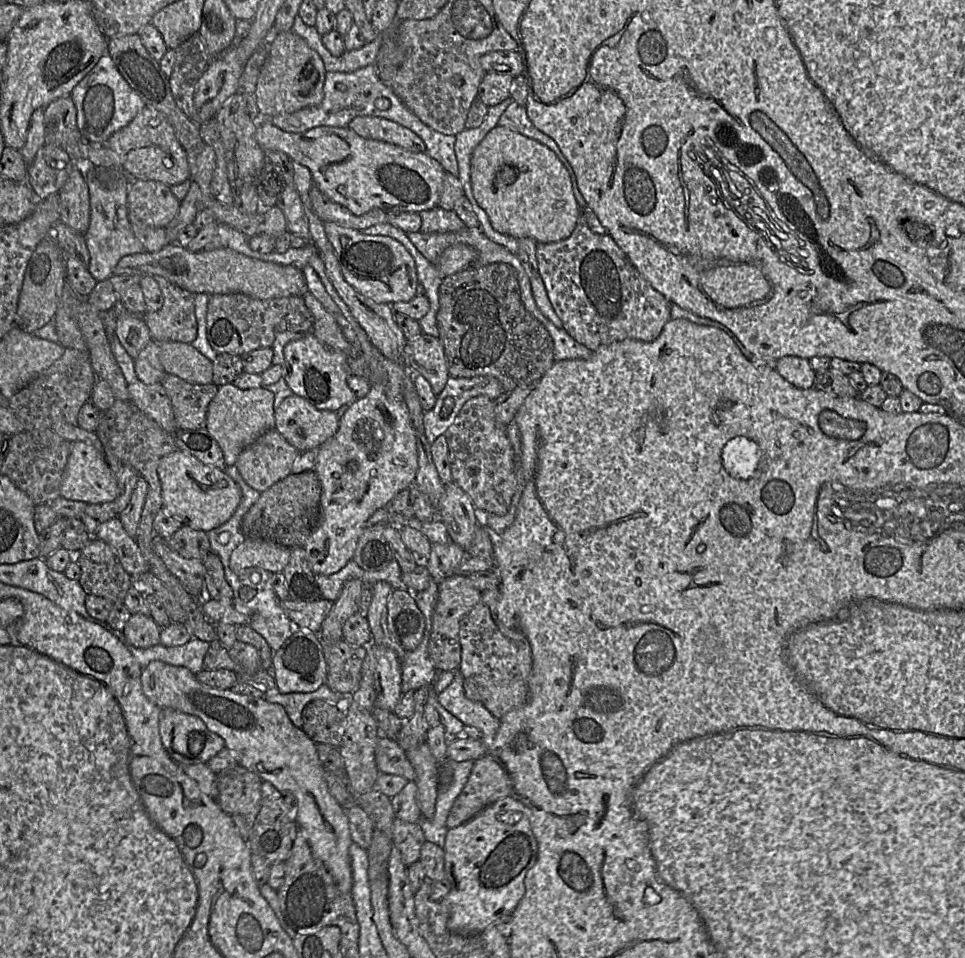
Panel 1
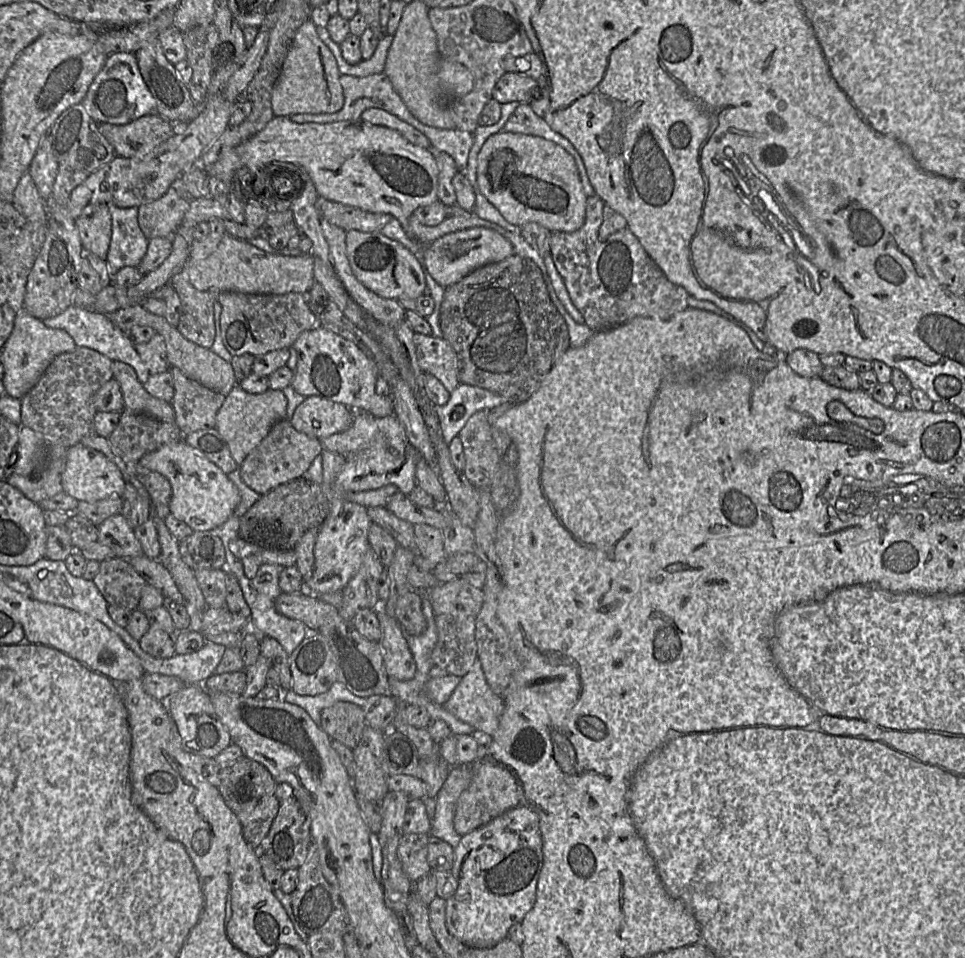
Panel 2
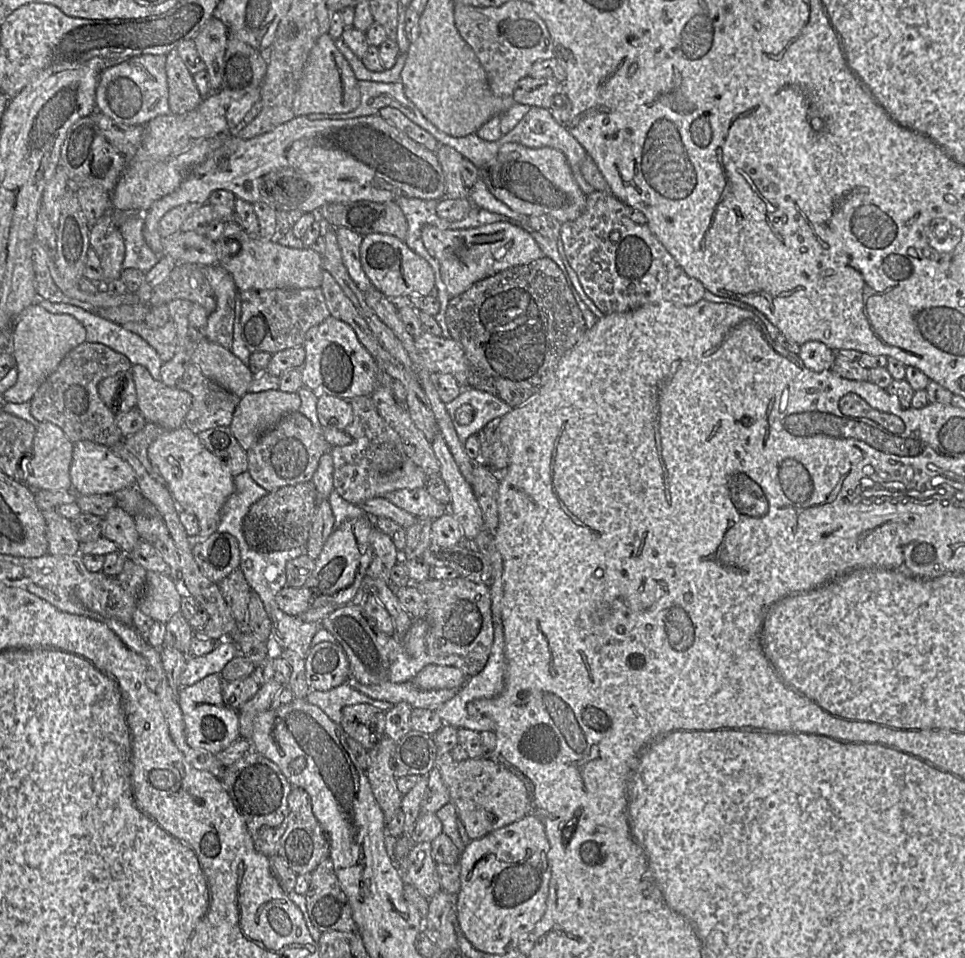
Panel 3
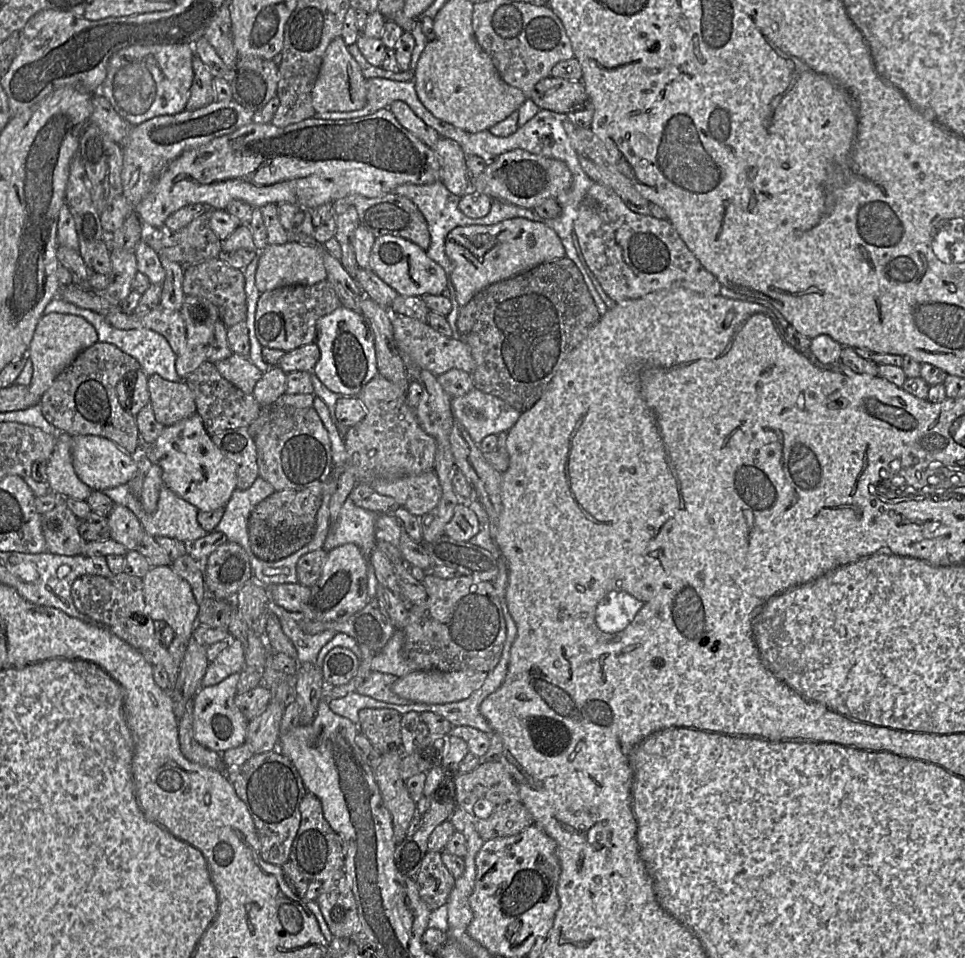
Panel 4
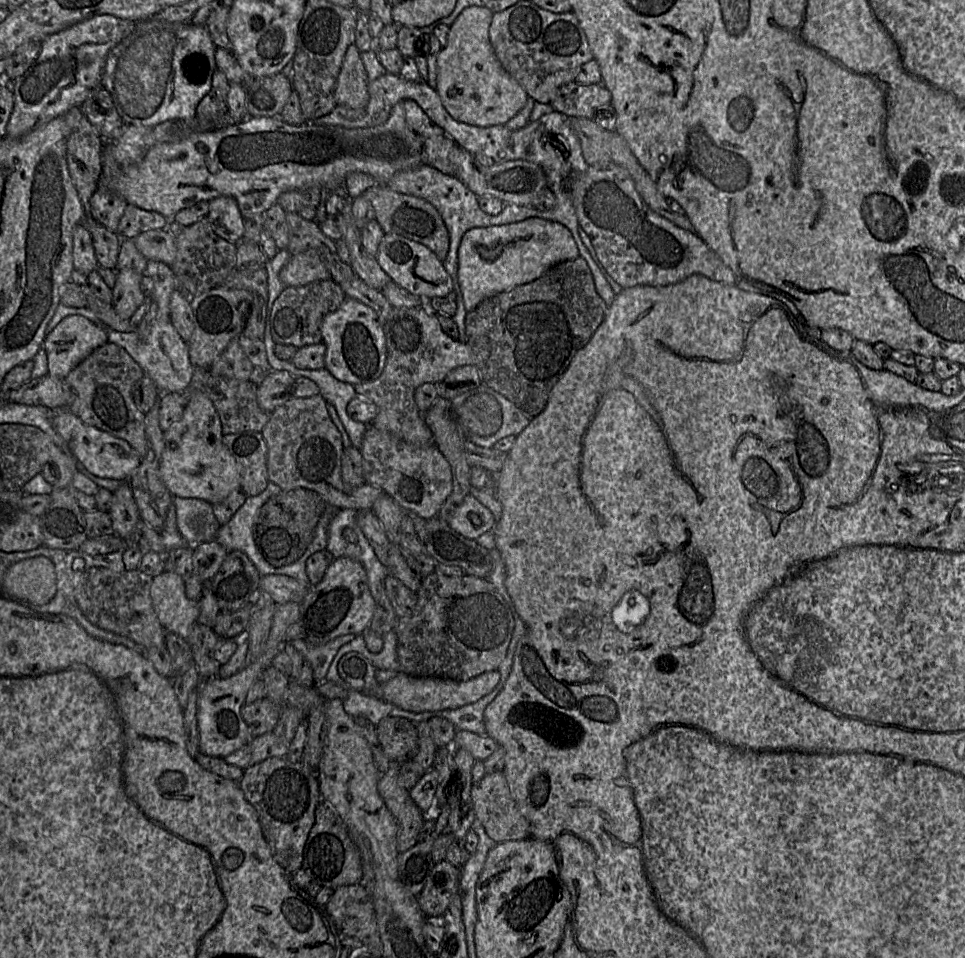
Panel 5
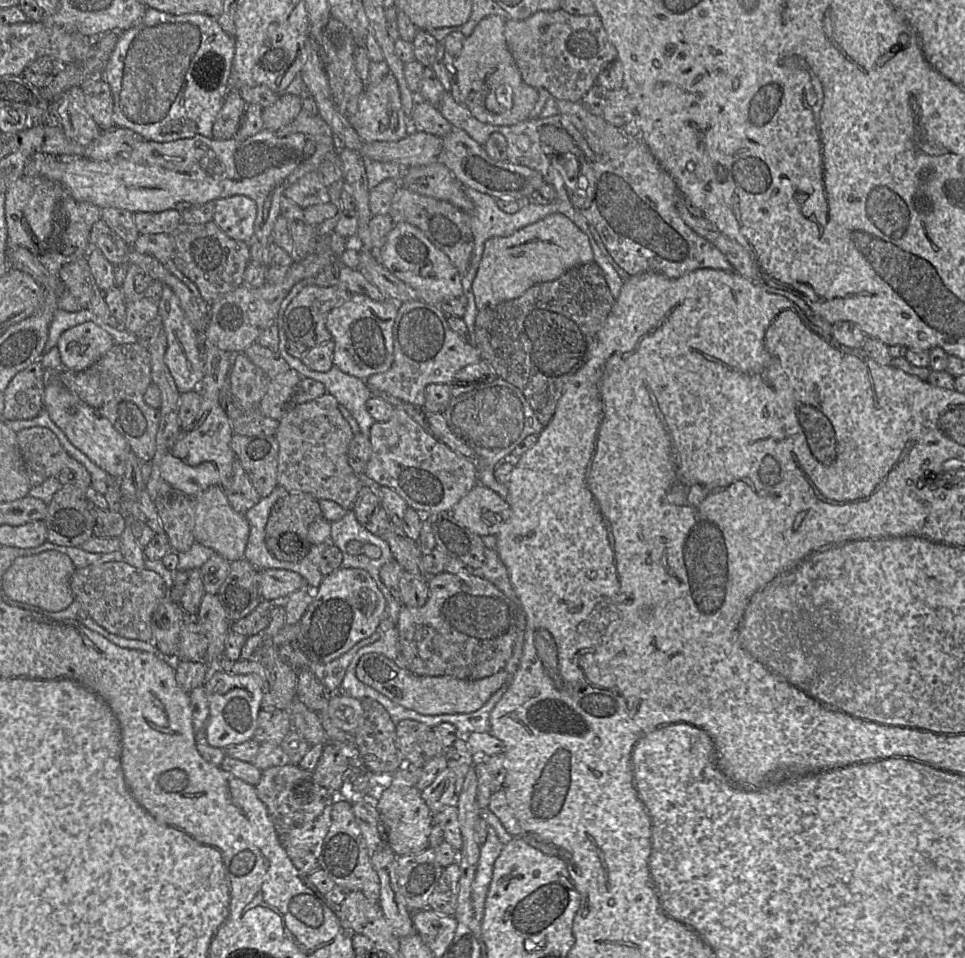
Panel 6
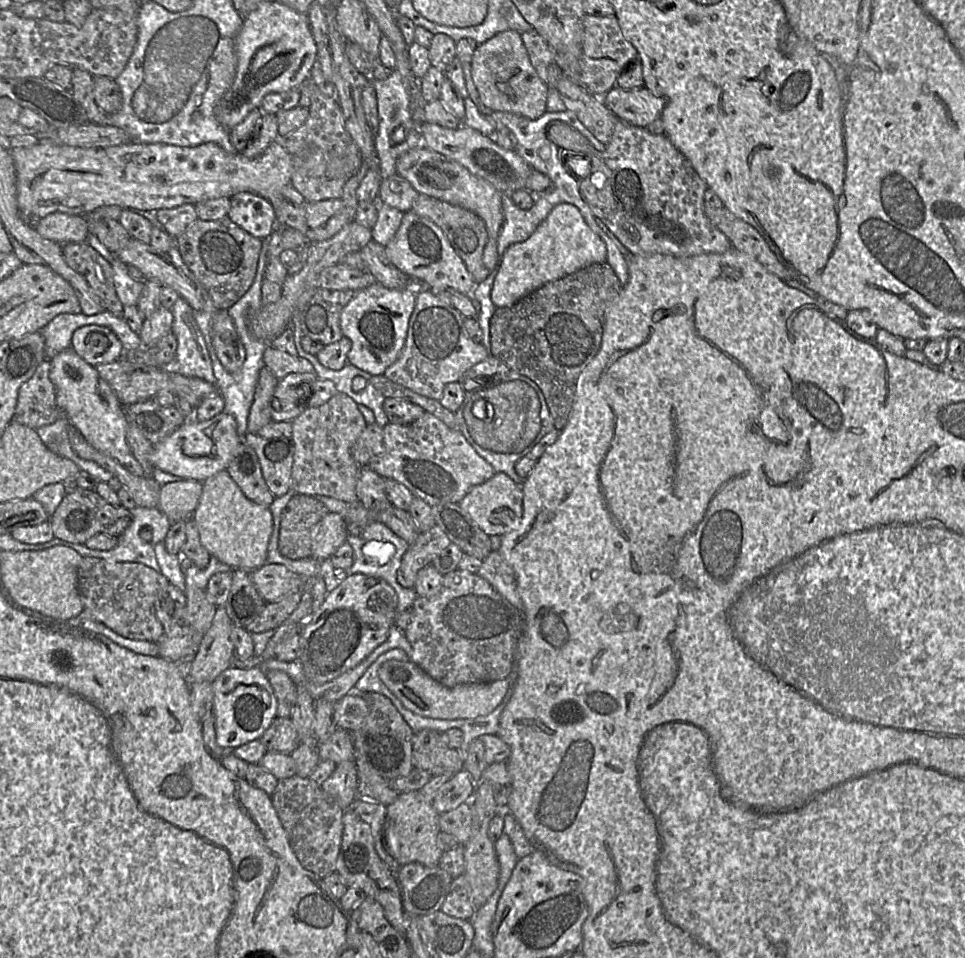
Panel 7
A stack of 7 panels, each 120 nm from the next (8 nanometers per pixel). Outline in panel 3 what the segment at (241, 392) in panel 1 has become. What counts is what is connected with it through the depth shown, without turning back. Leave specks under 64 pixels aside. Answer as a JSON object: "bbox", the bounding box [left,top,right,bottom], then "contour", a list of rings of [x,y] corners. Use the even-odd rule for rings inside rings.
{"bbox":[229,392,300,451],"contour":[[[248,392],[240,398],[229,428],[241,447],[248,451],[282,416],[298,411],[300,405],[297,392]]]}

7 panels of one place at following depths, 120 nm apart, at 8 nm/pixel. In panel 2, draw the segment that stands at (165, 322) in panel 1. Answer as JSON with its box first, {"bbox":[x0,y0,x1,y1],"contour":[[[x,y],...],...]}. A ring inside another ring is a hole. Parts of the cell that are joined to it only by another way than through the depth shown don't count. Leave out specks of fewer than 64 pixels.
{"bbox":[169,272,222,349],"contour":[[[183,272],[174,275],[169,285],[181,301],[177,330],[191,342],[210,349],[218,331],[221,305],[217,299],[222,291],[199,291],[186,280]]]}

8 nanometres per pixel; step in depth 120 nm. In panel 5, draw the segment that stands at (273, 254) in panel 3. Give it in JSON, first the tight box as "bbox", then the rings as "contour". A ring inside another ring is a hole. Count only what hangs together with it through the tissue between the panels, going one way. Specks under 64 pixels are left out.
{"bbox":[279,250,330,287],"contour":[[[314,250],[292,255],[281,269],[279,278],[285,287],[304,286],[315,281],[327,280],[330,273],[319,254]]]}

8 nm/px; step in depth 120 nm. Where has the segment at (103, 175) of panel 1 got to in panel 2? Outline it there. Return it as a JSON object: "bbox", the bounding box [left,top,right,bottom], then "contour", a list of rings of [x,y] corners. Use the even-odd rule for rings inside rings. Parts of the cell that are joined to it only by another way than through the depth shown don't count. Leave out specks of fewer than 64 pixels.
{"bbox":[105,205,148,275],"contour":[[[107,205],[112,219],[112,234],[105,259],[109,275],[126,266],[139,266],[147,252],[148,238],[138,223],[138,207]]]}

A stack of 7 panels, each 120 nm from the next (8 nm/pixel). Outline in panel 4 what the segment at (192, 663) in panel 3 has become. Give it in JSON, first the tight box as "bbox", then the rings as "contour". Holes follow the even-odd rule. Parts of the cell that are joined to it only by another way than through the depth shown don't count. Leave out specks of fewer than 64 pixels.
{"bbox":[201,640,245,686],"contour":[[[233,640],[213,661],[209,662],[201,686],[211,686],[245,667],[244,652],[239,640]]]}

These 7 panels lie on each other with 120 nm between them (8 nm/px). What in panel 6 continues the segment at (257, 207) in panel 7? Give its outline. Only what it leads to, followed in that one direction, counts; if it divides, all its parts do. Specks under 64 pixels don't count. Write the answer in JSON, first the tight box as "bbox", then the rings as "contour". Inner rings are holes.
{"bbox":[213,195,257,242],"contour":[[[233,195],[214,201],[213,220],[230,238],[247,242],[254,235],[257,205],[245,195]]]}

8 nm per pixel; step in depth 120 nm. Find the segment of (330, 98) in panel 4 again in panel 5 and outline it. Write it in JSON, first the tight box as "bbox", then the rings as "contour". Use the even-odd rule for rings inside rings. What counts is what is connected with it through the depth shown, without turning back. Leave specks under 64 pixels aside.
{"bbox":[334,44,369,109],"contour":[[[353,44],[345,53],[334,89],[337,106],[363,109],[368,104],[369,80],[360,54],[359,49]]]}

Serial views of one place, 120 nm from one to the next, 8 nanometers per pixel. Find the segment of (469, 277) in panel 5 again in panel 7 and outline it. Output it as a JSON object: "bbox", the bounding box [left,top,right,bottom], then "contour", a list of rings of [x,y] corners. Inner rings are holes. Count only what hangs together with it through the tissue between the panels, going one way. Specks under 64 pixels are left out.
{"bbox":[491,203,607,308],"contour":[[[569,203],[558,204],[527,240],[510,245],[502,253],[491,289],[491,301],[497,308],[512,306],[546,283],[573,274],[589,265],[605,263],[606,258],[607,248],[605,243],[587,225],[579,209]]]}

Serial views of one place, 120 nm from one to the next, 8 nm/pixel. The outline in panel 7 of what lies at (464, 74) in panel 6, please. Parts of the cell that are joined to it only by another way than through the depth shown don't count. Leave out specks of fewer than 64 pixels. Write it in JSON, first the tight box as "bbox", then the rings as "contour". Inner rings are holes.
{"bbox":[471,31,548,119],"contour":[[[516,31],[500,32],[477,46],[471,77],[481,102],[494,112],[510,112],[529,119],[537,119],[546,112],[548,86],[532,66],[521,34]]]}

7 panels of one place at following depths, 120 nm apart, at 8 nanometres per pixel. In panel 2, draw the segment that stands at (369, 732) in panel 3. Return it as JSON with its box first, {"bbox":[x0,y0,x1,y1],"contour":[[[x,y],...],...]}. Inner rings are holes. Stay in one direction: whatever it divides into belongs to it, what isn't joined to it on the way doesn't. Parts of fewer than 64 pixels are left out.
{"bbox":[319,702,366,749],"contour":[[[336,702],[322,710],[319,726],[330,739],[354,749],[366,725],[362,707],[350,702]]]}

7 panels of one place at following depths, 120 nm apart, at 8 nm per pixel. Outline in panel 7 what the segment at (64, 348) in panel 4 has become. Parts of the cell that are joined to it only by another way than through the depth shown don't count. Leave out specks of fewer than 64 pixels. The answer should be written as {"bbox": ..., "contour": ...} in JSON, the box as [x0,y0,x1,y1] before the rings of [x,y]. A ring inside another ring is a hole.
{"bbox":[70,325,125,367],"contour":[[[86,325],[76,329],[70,347],[94,367],[115,362],[125,352],[116,334],[99,325]]]}

